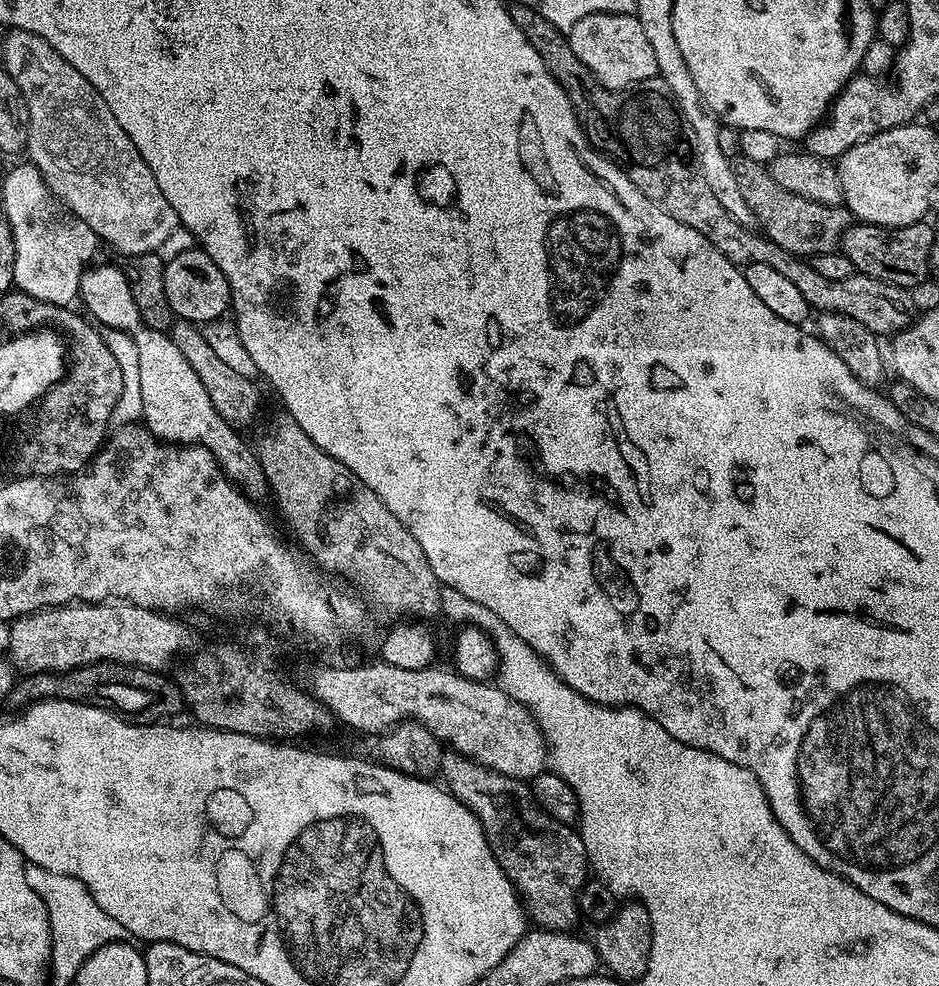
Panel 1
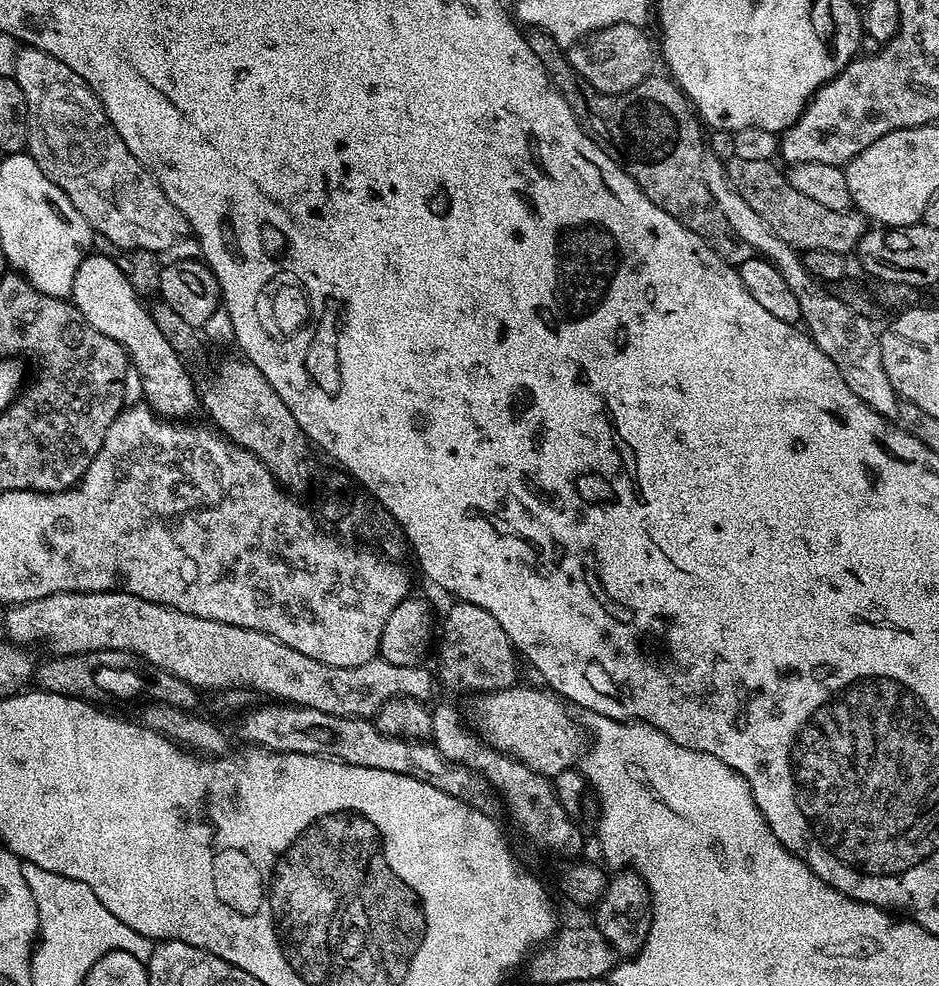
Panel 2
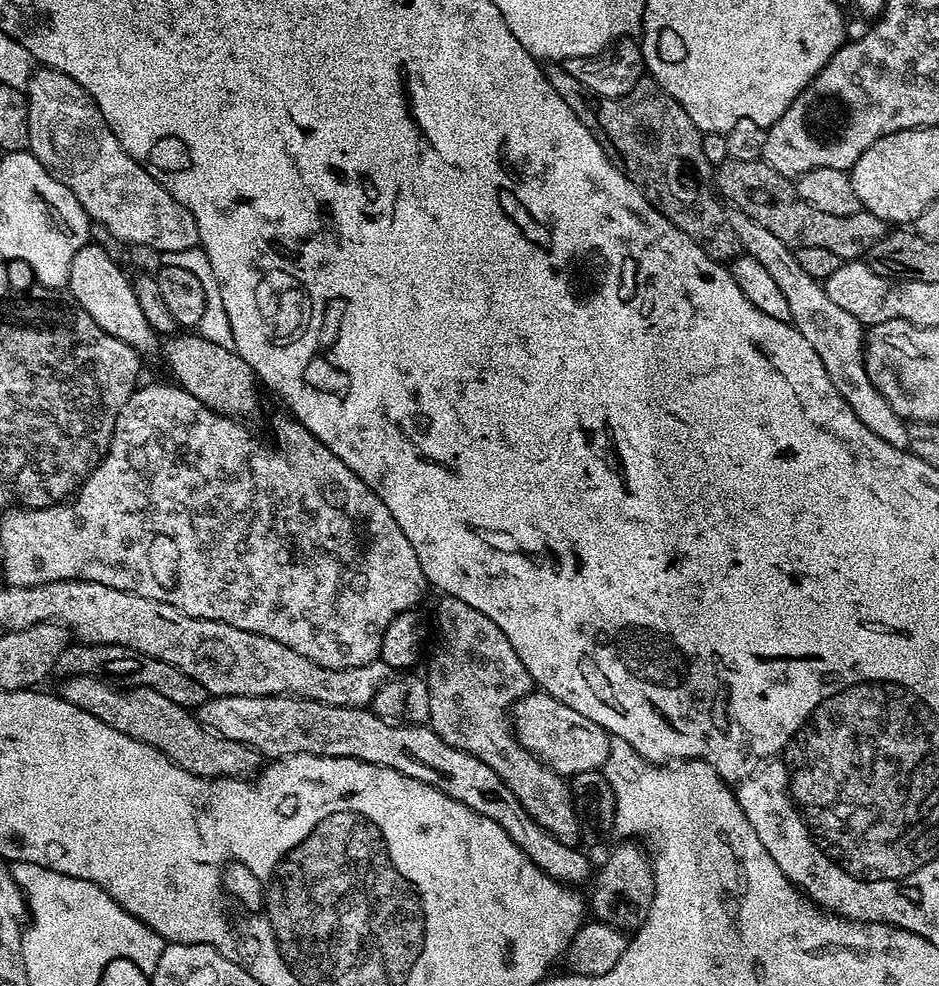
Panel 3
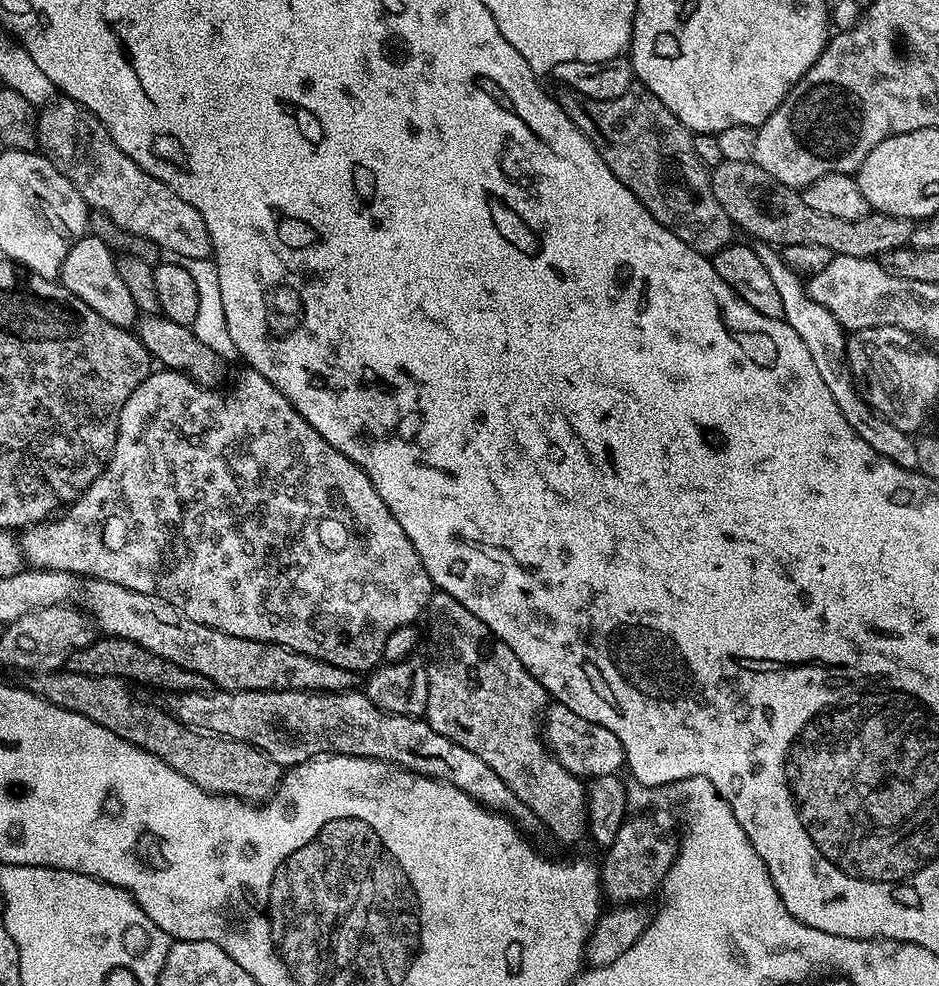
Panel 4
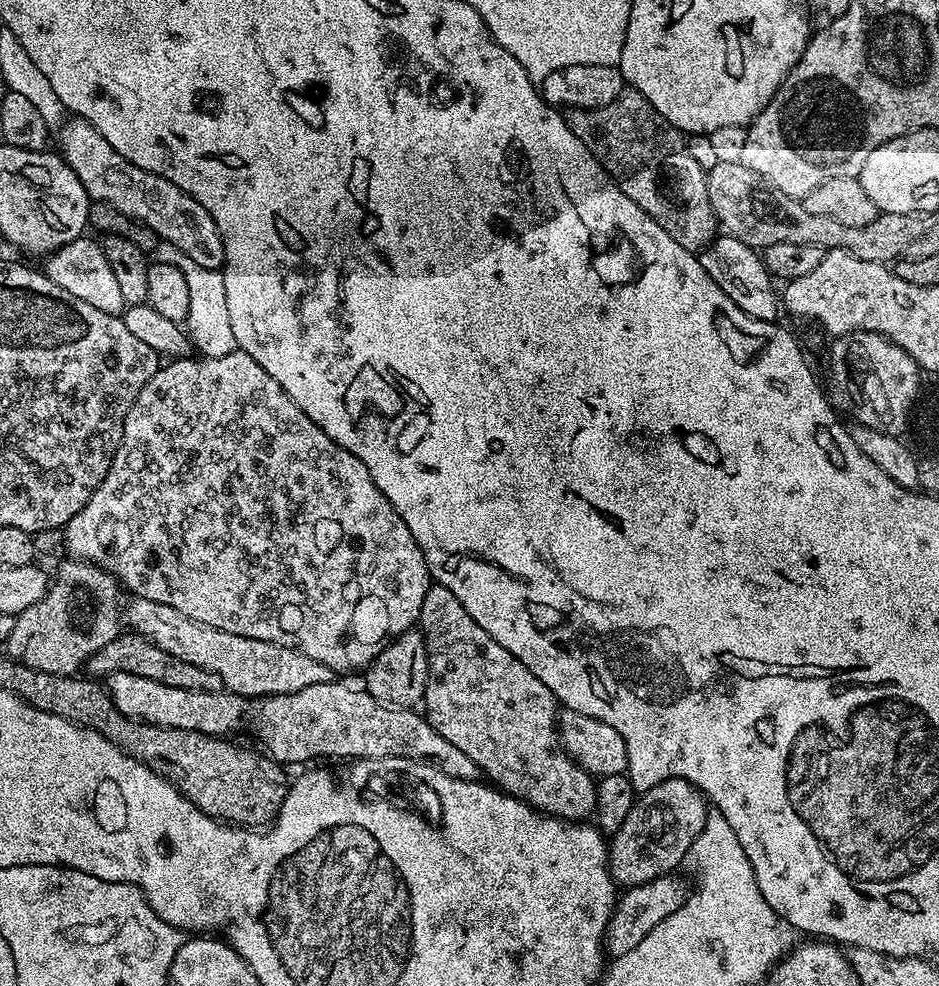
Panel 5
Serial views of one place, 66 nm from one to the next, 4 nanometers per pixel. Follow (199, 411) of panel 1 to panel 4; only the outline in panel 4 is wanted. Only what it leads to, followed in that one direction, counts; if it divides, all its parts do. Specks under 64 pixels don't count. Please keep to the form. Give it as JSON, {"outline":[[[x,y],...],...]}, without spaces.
{"outline":[[[85,234],[72,247],[70,254],[66,254],[66,262],[62,262],[58,280],[66,290],[70,290],[70,294],[82,298],[82,302],[86,302],[90,310],[102,314],[106,322],[114,322],[114,326],[127,329],[131,329],[137,323],[138,313],[134,306],[134,298],[130,298],[122,278],[118,278],[116,256],[112,249],[106,246],[106,242],[102,242],[102,238]]]}

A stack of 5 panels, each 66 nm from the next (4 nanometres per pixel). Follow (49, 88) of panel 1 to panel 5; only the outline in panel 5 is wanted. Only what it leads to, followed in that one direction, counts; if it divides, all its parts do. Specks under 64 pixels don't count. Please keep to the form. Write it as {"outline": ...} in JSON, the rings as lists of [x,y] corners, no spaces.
{"outline":[[[79,118],[65,119],[59,125],[60,148],[59,155],[78,174],[78,182],[88,191],[92,200],[101,200],[114,210],[120,210],[139,224],[150,226],[154,234],[160,237],[165,244],[178,246],[186,258],[198,262],[211,272],[223,269],[224,266],[224,239],[214,222],[214,218],[190,194],[186,194],[174,182],[162,178],[158,174],[150,174],[138,166],[134,166],[94,126]]]}

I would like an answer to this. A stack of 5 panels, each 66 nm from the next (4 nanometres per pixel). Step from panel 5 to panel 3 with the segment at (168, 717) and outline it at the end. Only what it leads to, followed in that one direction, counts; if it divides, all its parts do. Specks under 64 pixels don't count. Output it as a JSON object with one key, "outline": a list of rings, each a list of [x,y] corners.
{"outline":[[[214,696],[198,709],[198,719],[210,731],[244,743],[269,761],[284,760],[305,752],[315,756],[354,758],[418,778],[418,782],[426,782],[470,806],[470,810],[498,822],[502,830],[510,834],[514,846],[518,846],[538,870],[558,883],[581,886],[593,879],[594,864],[592,868],[586,853],[579,852],[579,847],[558,842],[558,838],[538,826],[538,822],[526,814],[518,798],[514,798],[514,790],[510,790],[486,762],[442,742],[430,726],[393,724],[378,718],[368,708],[330,706],[299,696]]]}

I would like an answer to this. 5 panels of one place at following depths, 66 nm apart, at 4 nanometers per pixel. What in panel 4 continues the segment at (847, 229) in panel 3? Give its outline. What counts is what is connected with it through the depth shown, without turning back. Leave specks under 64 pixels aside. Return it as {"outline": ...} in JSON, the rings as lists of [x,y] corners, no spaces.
{"outline":[[[724,160],[711,169],[714,198],[726,210],[737,229],[757,236],[757,241],[773,246],[805,244],[806,246],[826,246],[837,256],[854,258],[879,258],[890,250],[905,247],[911,241],[913,221],[901,216],[888,216],[885,212],[869,211],[867,216],[857,220],[830,218],[830,214],[818,214],[806,206],[803,195],[795,188],[787,188],[766,170],[762,170],[751,160],[730,162]]]}

